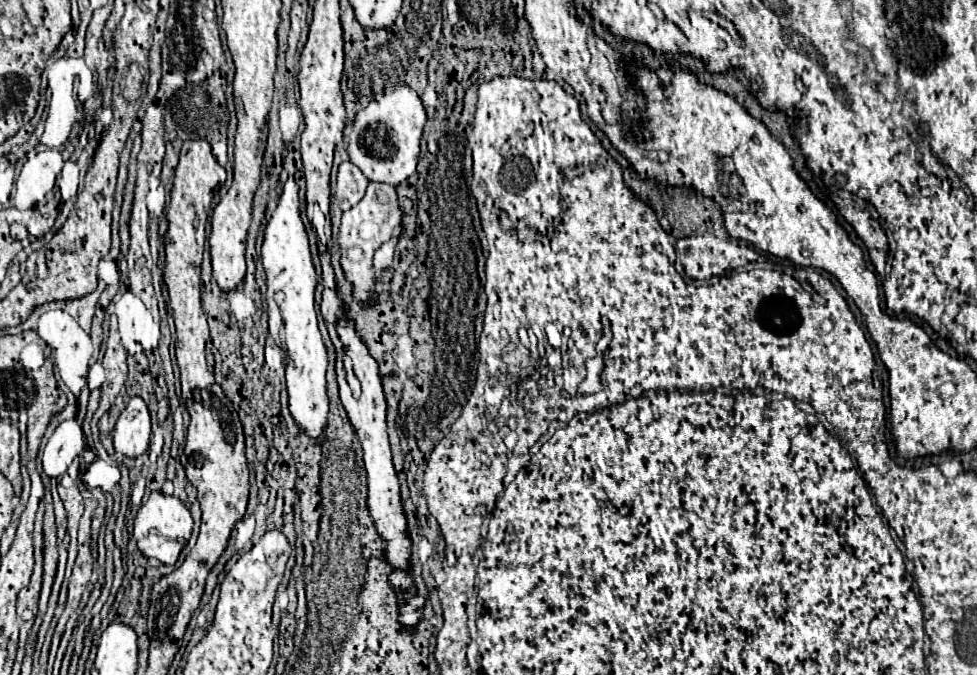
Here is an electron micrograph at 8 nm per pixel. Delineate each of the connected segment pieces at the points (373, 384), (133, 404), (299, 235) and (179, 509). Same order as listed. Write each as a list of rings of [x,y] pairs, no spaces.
[[[321,255],[321,269],[323,269],[323,293],[321,293],[321,315],[325,319],[325,325],[329,329],[329,337],[335,343],[335,349],[341,349],[343,353],[347,353],[353,361],[353,375],[359,379],[361,383],[361,397],[353,399],[351,397],[351,389],[345,383],[343,373],[337,373],[337,381],[339,381],[339,397],[341,403],[347,411],[349,423],[361,443],[363,449],[363,463],[365,463],[365,471],[367,471],[367,509],[369,515],[375,523],[375,529],[379,533],[379,537],[383,537],[383,559],[391,565],[391,573],[389,573],[389,581],[391,587],[399,593],[399,625],[403,629],[415,629],[421,613],[423,613],[423,605],[425,599],[417,593],[417,587],[413,583],[413,577],[409,573],[411,569],[411,537],[407,533],[407,517],[403,511],[403,503],[401,503],[401,493],[399,493],[399,479],[397,479],[397,471],[393,467],[391,461],[391,445],[387,439],[387,423],[385,423],[385,397],[383,397],[383,387],[381,387],[381,377],[379,377],[379,369],[377,363],[373,361],[373,357],[369,355],[365,343],[355,335],[355,329],[345,325],[337,325],[337,319],[341,317],[341,301],[337,299],[335,293],[335,275],[333,275],[333,267],[329,263],[329,255]]]
[[[131,397],[113,429],[115,451],[125,457],[139,457],[149,447],[151,421],[147,405],[141,397]]]
[[[293,177],[283,187],[279,205],[267,223],[263,241],[263,267],[267,275],[267,313],[269,313],[269,333],[275,343],[287,355],[285,383],[289,393],[289,411],[297,427],[311,439],[319,439],[327,427],[329,399],[325,393],[325,371],[327,371],[327,349],[323,345],[321,333],[317,329],[315,313],[315,267],[311,263],[309,241],[299,217],[299,197],[297,183]]]
[[[159,491],[151,493],[149,499],[141,505],[134,520],[133,537],[137,540],[139,551],[147,559],[157,559],[163,565],[175,565],[181,549],[187,545],[193,529],[193,517],[189,509],[171,495],[163,495]]]

